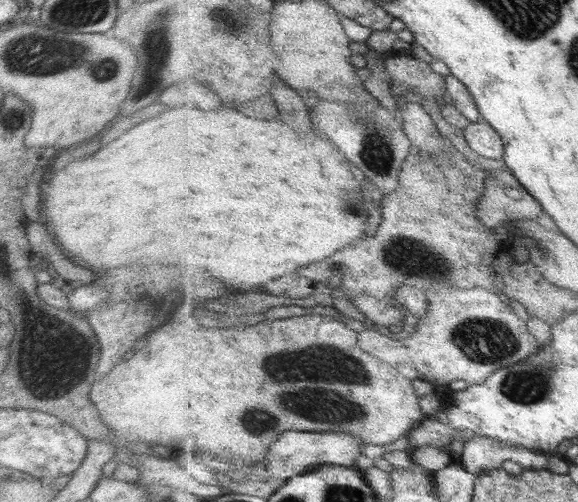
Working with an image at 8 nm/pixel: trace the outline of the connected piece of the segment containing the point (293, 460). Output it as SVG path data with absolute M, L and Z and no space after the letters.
M288 431L279 437L279 441L271 446L268 456L267 470L278 483L288 482L298 475L314 472L321 465L356 466L360 454L360 446L366 444L355 436L344 433L317 433L308 431Z

